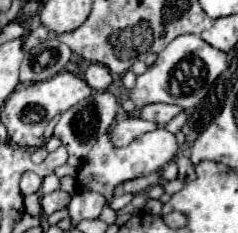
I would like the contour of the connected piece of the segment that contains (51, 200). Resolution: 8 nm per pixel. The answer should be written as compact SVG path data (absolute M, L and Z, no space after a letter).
M56 190L56 192L52 192L52 194L46 194L46 196L42 196L40 204L42 204L44 214L52 214L52 212L64 210L64 208L68 206L68 192Z

